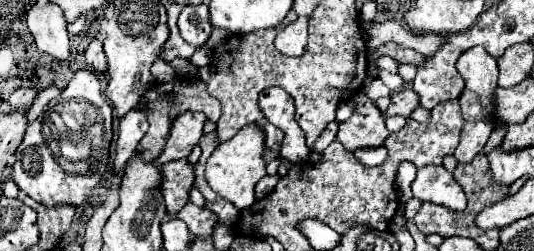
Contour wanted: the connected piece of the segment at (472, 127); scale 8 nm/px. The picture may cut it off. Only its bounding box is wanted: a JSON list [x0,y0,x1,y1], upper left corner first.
[453,121,491,163]

